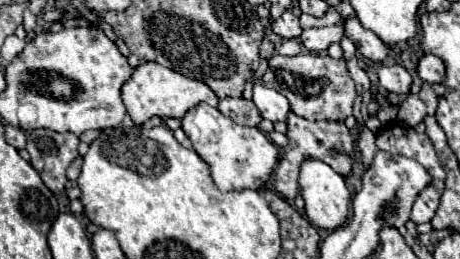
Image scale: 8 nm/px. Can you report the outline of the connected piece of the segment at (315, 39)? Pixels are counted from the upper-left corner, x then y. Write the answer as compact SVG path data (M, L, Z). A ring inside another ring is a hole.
M331 25L331 27L321 27L321 29L303 29L299 39L311 53L321 53L331 43L339 43L341 37L343 37L343 29L339 25Z

